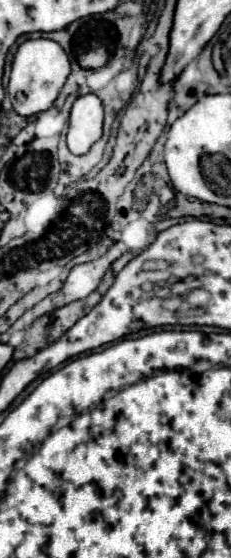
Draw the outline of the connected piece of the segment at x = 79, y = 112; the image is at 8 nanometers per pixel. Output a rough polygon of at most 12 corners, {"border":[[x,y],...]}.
{"border":[[93,93],[75,99],[67,147],[83,155],[103,133],[103,105]]}

